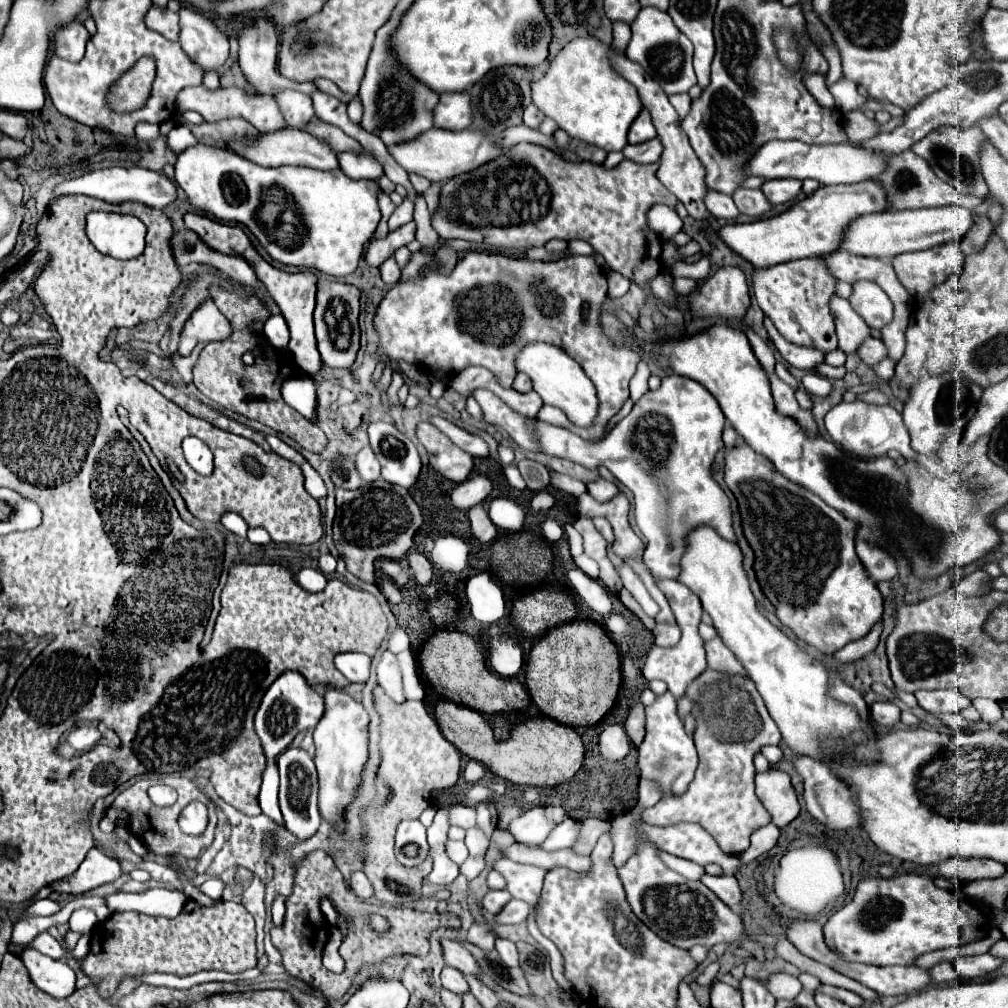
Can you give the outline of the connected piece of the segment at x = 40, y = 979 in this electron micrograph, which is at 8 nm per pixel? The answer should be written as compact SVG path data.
M24 951L20 959L24 961L36 987L50 993L52 997L62 999L76 989L76 973L66 963L54 961L38 951Z

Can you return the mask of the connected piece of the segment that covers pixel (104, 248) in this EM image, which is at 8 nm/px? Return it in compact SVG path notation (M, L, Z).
M90 213L86 217L86 233L92 245L114 259L134 259L144 247L144 223L134 215Z

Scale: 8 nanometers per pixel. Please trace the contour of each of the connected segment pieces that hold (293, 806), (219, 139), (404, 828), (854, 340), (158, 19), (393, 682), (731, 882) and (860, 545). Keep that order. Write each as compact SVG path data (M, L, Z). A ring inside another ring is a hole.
M292 747L278 757L280 771L280 811L284 815L284 825L300 839L308 839L318 831L320 811L318 811L318 773L314 767L314 757L304 749Z
M196 111L182 113L181 123L186 125L194 133L199 143L212 145L212 147L218 149L230 150L226 147L226 143L228 143L229 137L232 137L232 135L240 135L242 137L242 135L256 133L256 129L248 121L240 119L240 117L232 117L231 119L223 119L216 123L208 123L204 122L204 117L200 113L196 113Z
M400 821L396 829L396 859L406 865L414 867L426 859L428 843L426 843L426 829L420 821Z
M838 295L830 299L830 313L836 323L836 335L838 335L838 347L844 353L854 353L864 341L864 337L870 337L870 327L864 323L864 319L850 307L850 303Z
M152 5L150 11L146 13L146 27L166 35L166 39L178 41L178 13L166 7Z
M390 651L382 653L382 659L376 667L376 673L378 673L378 685L384 687L384 691L388 693L390 699L394 699L396 703L406 699L404 689L402 689L402 675L398 669L398 661Z
M704 875L702 883L716 895L720 897L728 907L736 907L742 901L742 891L738 887L736 877L728 877L728 875L720 875L720 877L712 877L712 875Z
M858 541L856 543L856 553L868 573L868 577L878 585L882 581L894 579L896 577L896 561L882 549L866 543L866 541Z

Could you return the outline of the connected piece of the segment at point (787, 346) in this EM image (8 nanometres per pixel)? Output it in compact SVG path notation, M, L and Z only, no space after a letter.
M768 317L764 319L764 327L768 331L768 337L772 339L772 343L776 345L778 353L796 369L814 369L818 363L824 361L824 353L820 353L818 349L804 349L800 345L788 343L784 341L784 337L778 335L776 327L772 325L772 321L768 321Z

